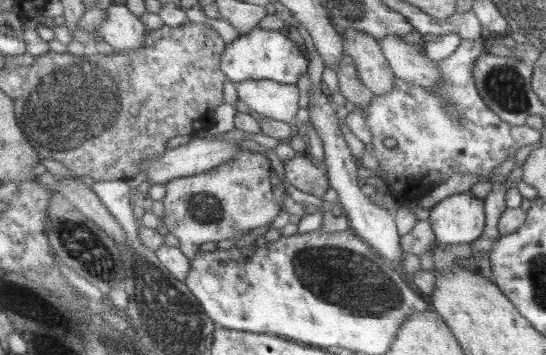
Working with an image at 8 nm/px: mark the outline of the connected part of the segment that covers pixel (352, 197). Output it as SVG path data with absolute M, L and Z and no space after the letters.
M311 86L310 92L309 102L307 102L306 106L309 113L308 120L321 140L324 162L323 169L328 178L328 186L333 188L337 193L338 197L335 201L341 205L342 213L348 218L351 230L382 257L391 262L394 261L393 265L397 267L400 258L399 255L403 250L400 249L400 237L395 229L394 215L387 209L375 205L371 198L363 195L363 192L359 189L362 182L357 176L359 163L353 158L345 142L345 137L340 129L340 122L337 115L335 115L336 107L319 87Z

